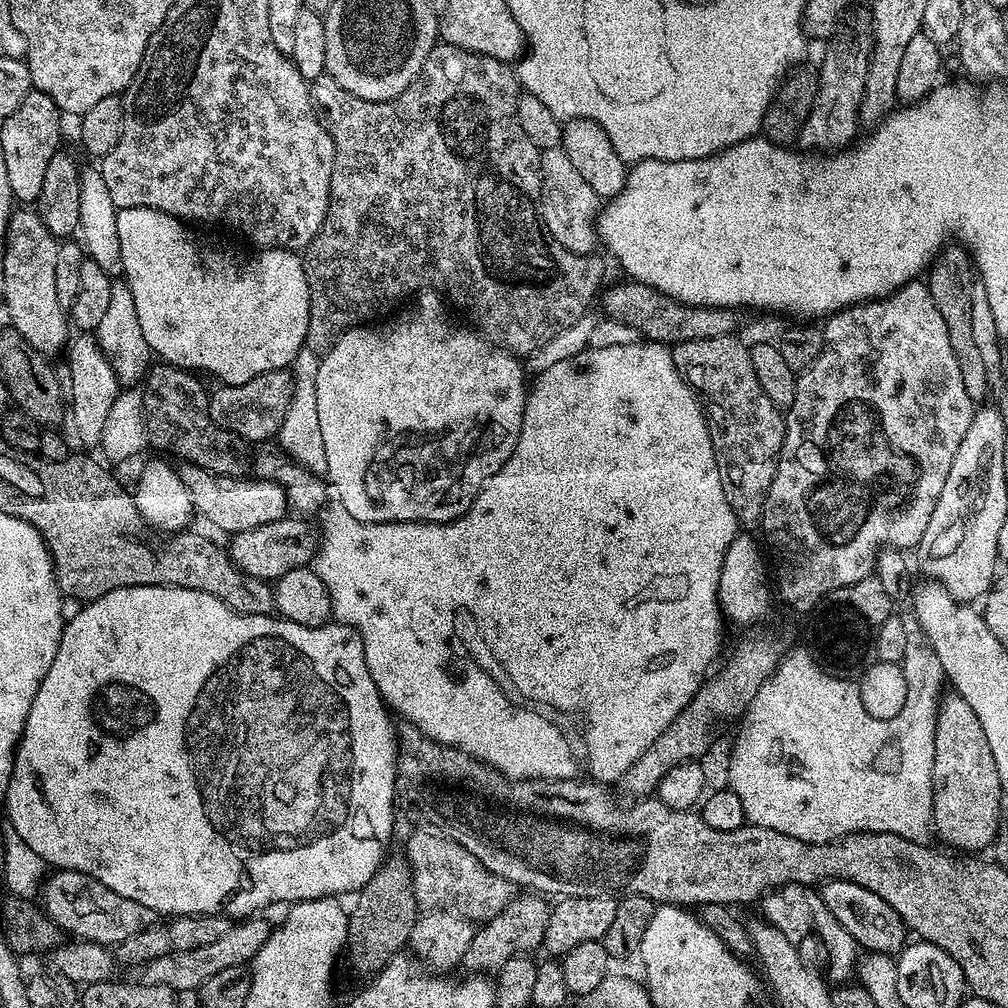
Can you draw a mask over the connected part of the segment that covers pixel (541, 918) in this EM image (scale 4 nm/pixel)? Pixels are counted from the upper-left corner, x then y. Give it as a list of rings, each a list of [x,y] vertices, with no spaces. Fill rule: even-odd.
[[[520,894],[517,895],[514,899],[512,899],[511,902],[508,903],[508,905],[502,910],[502,914],[498,914],[494,918],[490,918],[489,920],[483,921],[477,927],[476,933],[474,934],[474,938],[470,942],[470,950],[466,950],[466,954],[464,955],[464,959],[462,961],[463,967],[468,967],[467,970],[469,973],[472,974],[496,974],[499,973],[500,968],[505,964],[506,962],[510,962],[510,958],[514,958],[515,956],[523,956],[525,954],[532,954],[535,953],[535,948],[539,949],[541,945],[544,943],[544,939],[546,938],[546,926],[550,926],[550,914],[552,913],[552,904],[549,903],[547,899],[543,895],[540,894]]]

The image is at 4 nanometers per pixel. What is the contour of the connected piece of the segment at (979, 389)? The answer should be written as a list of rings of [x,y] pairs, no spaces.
[[[945,247],[933,259],[926,272],[926,283],[934,298],[934,306],[938,306],[938,314],[942,314],[942,322],[946,322],[950,347],[954,349],[954,358],[958,358],[958,370],[962,373],[962,386],[966,386],[966,394],[970,394],[973,402],[980,402],[990,381],[986,366],[982,366],[978,346],[974,346],[974,333],[970,330],[970,286],[974,279],[974,264],[963,247],[952,247],[956,248]]]

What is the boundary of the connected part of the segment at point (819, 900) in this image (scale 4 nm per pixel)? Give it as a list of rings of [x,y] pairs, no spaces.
[[[788,884],[785,888],[773,890],[763,897],[764,916],[763,919],[773,927],[779,929],[787,940],[801,942],[811,932],[816,932],[822,947],[828,951],[828,960],[841,972],[842,975],[853,975],[854,965],[857,963],[858,945],[838,922],[837,918],[827,909],[821,893],[815,887],[807,884]]]

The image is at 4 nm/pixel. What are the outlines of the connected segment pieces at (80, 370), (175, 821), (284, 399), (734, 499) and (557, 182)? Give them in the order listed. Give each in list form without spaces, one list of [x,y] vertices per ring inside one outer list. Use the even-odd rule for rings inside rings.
[[[79,333],[71,341],[68,351],[68,362],[70,364],[70,384],[72,386],[72,400],[70,396],[70,420],[74,422],[74,426],[79,436],[88,444],[95,445],[99,443],[102,434],[102,427],[106,424],[106,417],[110,412],[120,391],[119,377],[116,375],[113,363],[108,359],[107,355],[102,351],[97,339],[91,333]]]
[[[134,586],[134,587],[133,587],[133,588],[123,588],[123,589],[122,589],[122,590],[110,590],[110,594],[106,594],[106,595],[105,595],[105,596],[103,596],[103,597],[102,597],[102,598],[98,598],[98,599],[97,599],[97,600],[94,600],[94,601],[91,601],[91,602],[88,602],[88,603],[85,603],[85,604],[84,604],[84,605],[83,605],[83,607],[81,607],[81,608],[84,608],[84,609],[82,609],[82,610],[81,610],[81,612],[80,612],[80,613],[78,613],[78,614],[77,614],[77,616],[76,616],[76,617],[74,617],[74,618],[73,618],[73,620],[72,620],[72,617],[71,617],[71,619],[69,619],[69,620],[68,620],[68,621],[67,621],[67,623],[65,623],[65,625],[64,625],[64,633],[63,633],[63,634],[62,634],[62,638],[61,638],[61,639],[60,639],[60,645],[59,645],[59,646],[58,646],[58,654],[57,654],[57,655],[56,655],[56,657],[55,657],[55,658],[54,658],[54,662],[53,662],[53,663],[52,663],[52,665],[51,665],[51,666],[50,666],[50,670],[46,670],[46,678],[42,678],[42,686],[38,686],[38,694],[34,694],[34,702],[33,702],[33,703],[32,703],[32,705],[31,705],[31,706],[30,706],[30,714],[29,714],[29,715],[28,715],[28,717],[27,717],[27,718],[26,718],[26,726],[25,726],[25,727],[24,727],[24,732],[23,732],[23,734],[22,734],[22,735],[21,735],[21,736],[20,736],[20,742],[19,742],[19,744],[17,744],[17,745],[16,745],[16,760],[15,760],[15,761],[14,761],[14,762],[13,762],[13,764],[12,764],[12,777],[11,777],[11,778],[10,778],[10,782],[9,782],[9,783],[8,783],[8,795],[7,795],[7,797],[6,797],[6,803],[8,803],[8,821],[7,821],[7,823],[8,823],[8,824],[9,824],[9,825],[10,825],[10,826],[11,826],[11,828],[12,828],[12,829],[14,829],[14,831],[16,831],[16,832],[17,832],[17,834],[19,834],[19,836],[20,836],[20,837],[21,837],[21,838],[22,838],[22,842],[26,842],[26,846],[30,846],[30,850],[34,850],[34,854],[38,854],[38,858],[42,858],[42,859],[43,859],[43,860],[44,860],[44,863],[45,863],[45,865],[48,865],[48,866],[51,866],[51,867],[52,867],[52,868],[53,868],[53,869],[56,869],[56,870],[63,870],[63,871],[66,871],[66,872],[81,872],[81,873],[82,873],[82,874],[86,874],[86,875],[87,875],[87,876],[89,876],[89,877],[90,877],[90,878],[94,878],[94,879],[95,879],[95,880],[97,880],[97,881],[98,881],[98,882],[102,882],[102,886],[110,886],[110,890],[114,890],[114,894],[122,894],[122,898],[134,898],[134,902],[142,902],[142,906],[150,906],[150,907],[151,907],[151,908],[153,908],[153,910],[155,910],[155,911],[156,911],[156,913],[157,913],[157,914],[164,914],[164,912],[172,912],[172,913],[168,913],[168,914],[171,914],[171,915],[172,915],[172,916],[173,916],[173,917],[178,917],[178,916],[202,916],[202,915],[205,915],[205,916],[214,916],[214,915],[217,915],[217,914],[223,914],[223,915],[225,915],[225,916],[227,916],[227,917],[229,917],[229,918],[248,918],[248,917],[251,917],[251,916],[252,916],[252,915],[253,915],[253,914],[256,914],[256,913],[259,913],[259,912],[256,912],[256,911],[258,911],[258,910],[259,910],[259,908],[264,908],[264,907],[266,907],[266,906],[267,906],[267,904],[276,904],[276,903],[278,903],[278,902],[279,902],[279,900],[288,900],[288,901],[287,901],[287,902],[297,902],[297,901],[304,901],[304,900],[312,900],[312,899],[322,899],[322,898],[324,898],[324,897],[339,897],[339,896],[340,896],[340,895],[341,895],[341,894],[343,894],[343,893],[342,893],[342,892],[349,892],[349,894],[355,894],[355,893],[357,893],[357,892],[359,892],[359,891],[360,891],[360,889],[361,889],[361,888],[364,888],[364,887],[365,887],[365,886],[366,886],[366,882],[370,882],[370,878],[371,878],[371,877],[372,877],[372,876],[373,876],[373,874],[375,874],[375,873],[376,873],[376,872],[377,872],[377,871],[378,871],[378,870],[379,870],[379,869],[380,869],[380,866],[381,866],[381,864],[383,864],[383,863],[384,863],[384,861],[385,861],[385,859],[386,859],[386,853],[387,853],[387,852],[388,852],[388,851],[389,851],[389,849],[388,849],[388,850],[387,850],[387,848],[388,848],[388,839],[390,839],[390,838],[391,838],[391,836],[392,836],[392,823],[394,823],[394,822],[395,822],[395,820],[396,820],[396,804],[397,804],[397,805],[398,805],[398,793],[397,793],[397,790],[396,790],[396,777],[397,777],[397,775],[396,775],[396,754],[397,754],[397,751],[398,751],[398,728],[397,728],[397,725],[396,725],[396,724],[395,724],[395,723],[394,723],[394,724],[393,724],[393,725],[392,725],[392,720],[391,720],[391,718],[390,718],[390,717],[388,717],[388,712],[389,712],[389,713],[390,713],[390,708],[389,708],[389,705],[388,705],[388,704],[387,704],[387,703],[386,703],[386,701],[385,701],[385,699],[384,699],[384,697],[383,697],[383,696],[381,696],[381,695],[380,695],[380,691],[379,691],[379,689],[377,689],[377,688],[376,688],[376,683],[374,683],[374,681],[372,681],[372,675],[371,675],[371,674],[370,674],[370,670],[369,670],[369,669],[368,669],[368,667],[367,667],[367,666],[366,666],[366,662],[365,662],[365,661],[364,661],[364,646],[363,646],[363,644],[362,644],[362,643],[360,643],[360,642],[354,642],[354,644],[340,644],[340,632],[339,632],[339,630],[340,630],[340,631],[341,631],[341,629],[340,629],[340,628],[339,628],[339,627],[336,627],[336,628],[337,628],[337,629],[336,629],[336,628],[332,628],[332,627],[333,627],[333,626],[327,626],[327,625],[325,625],[325,624],[324,624],[324,625],[322,625],[322,626],[318,626],[318,627],[317,627],[317,628],[311,628],[311,627],[310,627],[310,626],[302,626],[302,625],[301,625],[301,624],[299,624],[299,623],[298,623],[298,622],[290,622],[290,621],[289,621],[289,620],[286,620],[286,619],[283,619],[283,618],[281,618],[281,617],[280,617],[280,616],[279,616],[279,615],[276,615],[276,614],[269,614],[269,615],[266,615],[266,616],[247,616],[247,614],[246,614],[246,613],[244,613],[244,612],[236,612],[236,611],[235,611],[235,610],[234,610],[234,609],[233,609],[233,608],[229,608],[229,607],[228,607],[228,605],[226,605],[226,604],[223,604],[223,603],[222,603],[222,602],[221,602],[221,601],[220,601],[220,600],[219,600],[219,599],[218,599],[218,598],[214,598],[214,597],[213,597],[213,596],[211,596],[211,595],[210,595],[210,594],[206,594],[206,593],[205,593],[205,592],[199,592],[199,591],[198,591],[198,590],[186,590],[186,589],[185,589],[185,588],[159,588],[159,587],[158,587],[158,586]]]
[[[279,368],[273,372],[258,374],[250,378],[250,382],[217,387],[217,392],[213,391],[208,397],[208,413],[218,427],[241,436],[243,440],[255,442],[268,440],[271,436],[273,439],[286,418],[286,410],[290,410],[293,379],[291,371]]]
[[[735,335],[698,338],[679,345],[672,357],[703,407],[730,510],[734,510],[741,525],[759,525],[764,514],[764,500],[780,461],[785,413],[766,398],[758,383],[758,374],[754,374],[749,345],[736,339]]]
[[[563,147],[545,148],[540,153],[540,198],[538,207],[544,229],[566,250],[576,256],[591,256],[598,248],[596,217],[602,206],[601,197],[590,190],[590,185],[578,174],[574,162]]]

